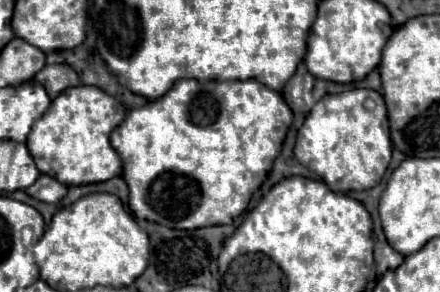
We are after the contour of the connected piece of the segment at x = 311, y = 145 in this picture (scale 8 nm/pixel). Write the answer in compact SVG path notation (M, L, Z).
M368 88L326 94L300 126L294 146L298 162L318 174L334 192L374 188L390 164L390 154L392 140L384 98Z

